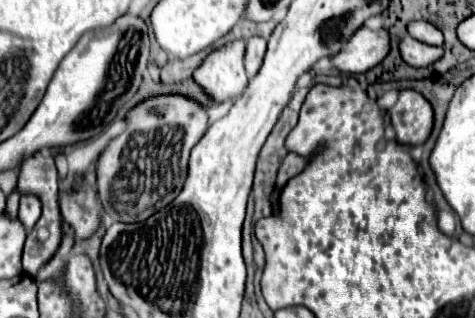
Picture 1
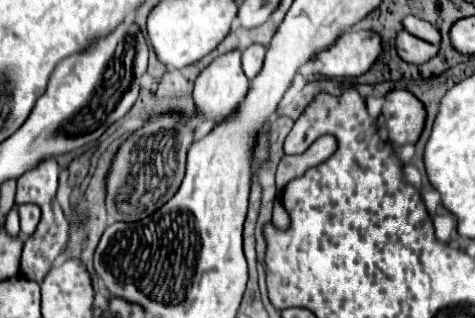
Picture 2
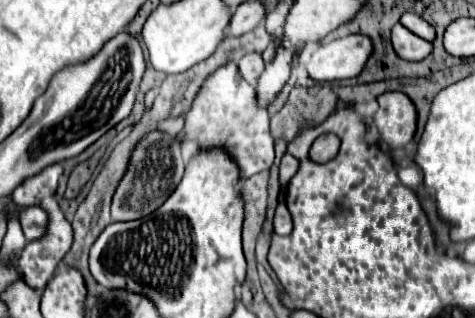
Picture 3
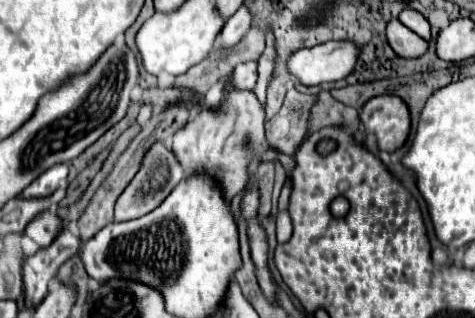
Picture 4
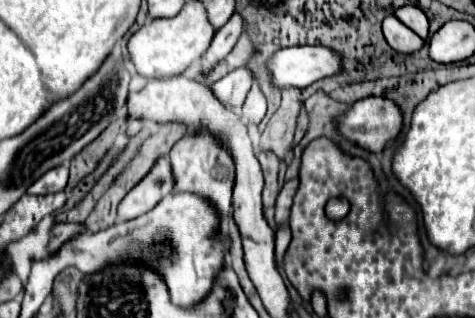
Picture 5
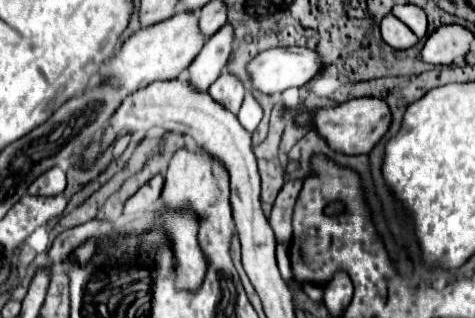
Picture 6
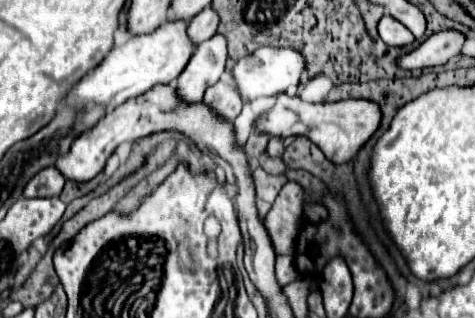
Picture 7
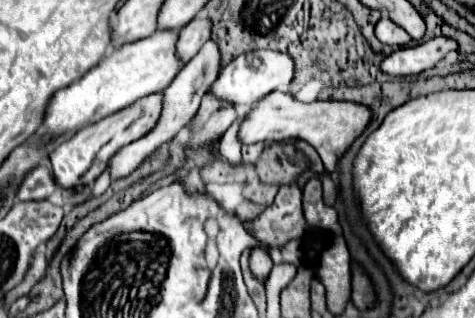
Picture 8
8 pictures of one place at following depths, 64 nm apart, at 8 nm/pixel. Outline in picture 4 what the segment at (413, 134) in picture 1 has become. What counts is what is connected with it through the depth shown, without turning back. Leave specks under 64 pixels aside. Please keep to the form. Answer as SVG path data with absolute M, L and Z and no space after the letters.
M376 96L362 106L358 116L366 134L374 134L384 152L396 150L408 138L410 114L398 96Z

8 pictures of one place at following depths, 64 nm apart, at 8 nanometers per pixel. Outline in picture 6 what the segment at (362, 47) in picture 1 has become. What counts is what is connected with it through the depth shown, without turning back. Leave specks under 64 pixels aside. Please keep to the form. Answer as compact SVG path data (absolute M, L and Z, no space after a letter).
M270 48L260 52L258 56L254 56L248 64L246 64L246 74L250 78L252 90L254 92L262 92L262 94L280 94L286 88L300 88L302 84L306 84L316 72L320 70L318 64L318 54L308 50L308 48Z

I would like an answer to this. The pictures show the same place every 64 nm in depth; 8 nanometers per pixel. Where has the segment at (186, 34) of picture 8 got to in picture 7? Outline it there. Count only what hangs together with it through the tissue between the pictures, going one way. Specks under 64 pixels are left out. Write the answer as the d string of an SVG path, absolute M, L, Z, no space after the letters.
M206 6L198 16L194 16L188 24L188 38L192 42L194 48L198 48L204 40L212 38L216 34L216 26L218 26L218 14Z

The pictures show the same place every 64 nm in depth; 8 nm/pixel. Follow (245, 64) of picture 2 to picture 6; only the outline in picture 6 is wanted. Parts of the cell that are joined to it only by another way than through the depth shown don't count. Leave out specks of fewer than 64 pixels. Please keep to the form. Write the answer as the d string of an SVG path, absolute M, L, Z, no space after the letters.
M222 74L210 88L208 94L222 104L226 110L230 110L232 114L238 114L240 106L242 106L242 98L244 98L244 86L242 82L232 76L232 74Z

